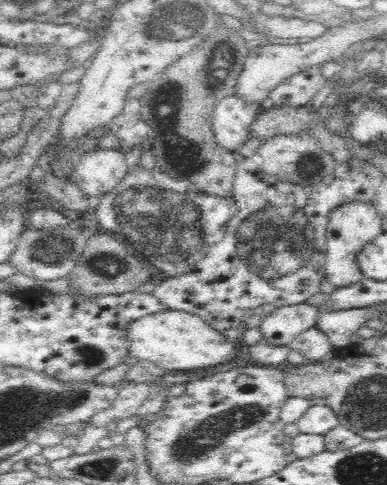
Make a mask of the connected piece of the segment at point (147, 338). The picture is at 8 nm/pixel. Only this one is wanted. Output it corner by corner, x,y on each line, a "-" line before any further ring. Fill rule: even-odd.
165,309
136,319
125,328
130,357
167,370
200,370
216,364
236,362
236,343
191,312

